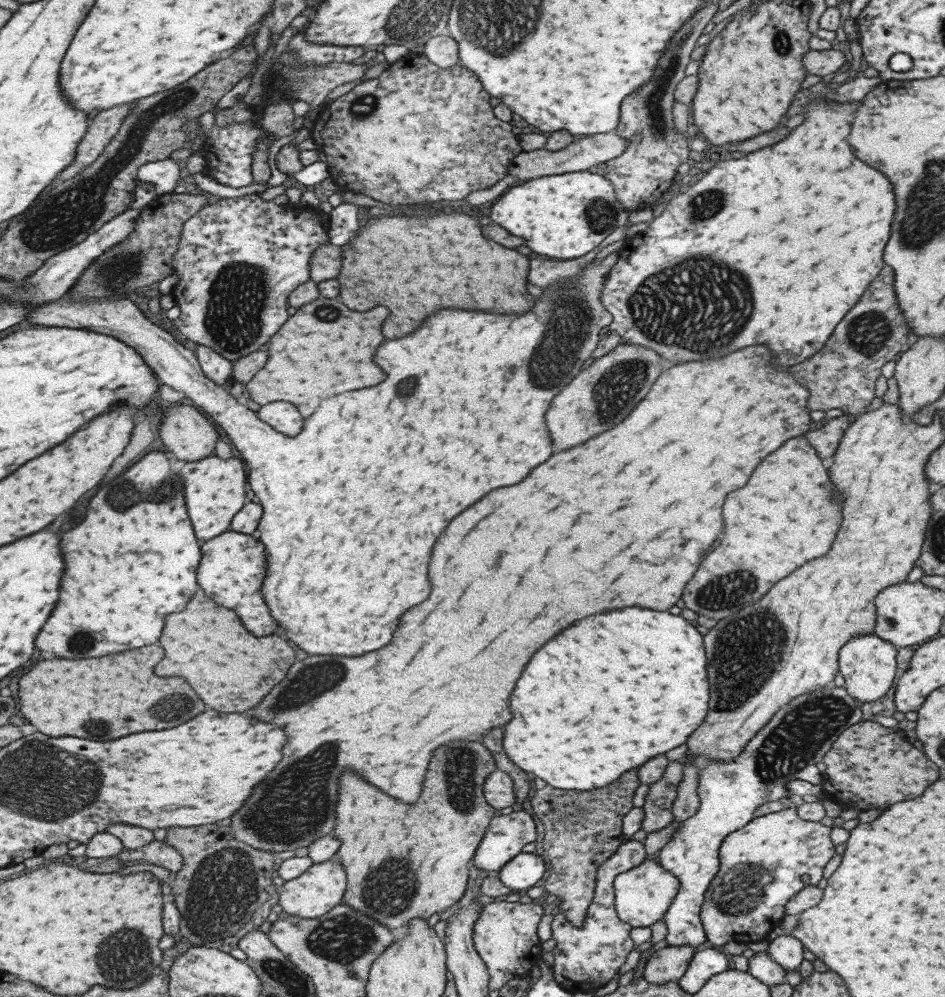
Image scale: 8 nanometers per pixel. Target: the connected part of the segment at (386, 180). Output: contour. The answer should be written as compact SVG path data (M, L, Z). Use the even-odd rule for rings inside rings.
M409 52L404 57L389 64L389 68L383 70L376 78L359 81L346 94L321 107L315 120L312 121L309 136L317 150L322 152L323 158L325 158L329 178L340 190L361 192L361 194L365 194L373 200L385 202L385 204L421 204L421 202L437 202L437 200L461 200L469 192L485 190L485 188L490 188L493 184L499 182L501 178L505 178L511 159L522 151L517 136L511 133L512 126L508 122L495 118L492 107L487 101L489 97L488 92L483 90L475 74L461 64L443 70L435 66L424 55Z

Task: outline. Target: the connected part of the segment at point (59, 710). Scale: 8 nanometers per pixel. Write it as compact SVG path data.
M161 644L151 648L127 650L115 656L101 656L89 660L67 660L67 658L51 658L39 662L27 676L21 680L19 696L21 696L21 712L29 718L31 724L39 728L39 732L59 738L59 736L79 736L87 740L117 740L127 734L159 730L159 728L175 728L205 712L207 706L195 694L191 684L185 678L161 678L153 672L155 664L165 658L165 650Z

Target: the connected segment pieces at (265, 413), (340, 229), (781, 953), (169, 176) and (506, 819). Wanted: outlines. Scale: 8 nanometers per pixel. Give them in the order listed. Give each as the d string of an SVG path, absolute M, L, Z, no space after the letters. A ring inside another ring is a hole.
M275 402L275 404L262 405L258 410L258 416L275 432L283 433L283 436L295 436L301 431L301 416L289 402Z
M338 204L327 212L326 216L328 219L329 243L331 245L341 246L341 244L347 244L353 238L353 234L359 230L359 226L357 226L359 224L357 206L353 206L353 204ZM329 230L331 230L331 234L329 234Z
M783 934L768 941L766 953L785 971L799 972L803 960L802 944L791 935Z
M165 158L165 160L144 164L139 169L139 181L148 182L157 195L175 192L181 176L183 162Z
M527 812L495 814L488 822L477 850L470 860L479 871L494 875L510 858L521 852L524 844L535 840L535 822Z

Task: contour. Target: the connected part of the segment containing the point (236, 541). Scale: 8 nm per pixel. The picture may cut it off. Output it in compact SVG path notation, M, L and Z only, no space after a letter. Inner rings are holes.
M249 502L235 516L235 524L231 524L233 532L225 532L215 540L209 540L203 546L203 564L199 566L199 584L221 606L233 608L243 616L243 622L255 636L267 636L277 628L277 622L269 616L267 602L263 598L263 580L267 576L267 548L261 540L255 538L255 530L259 528L259 520L263 518L263 506Z

